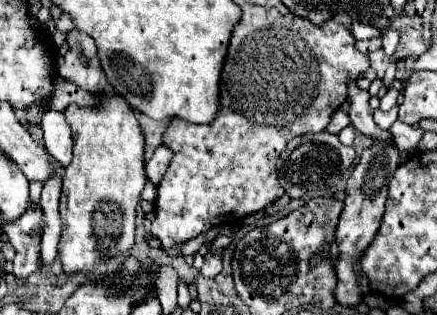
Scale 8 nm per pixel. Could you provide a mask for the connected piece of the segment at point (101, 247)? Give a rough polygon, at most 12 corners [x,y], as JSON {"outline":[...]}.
{"outline":[[121,97],[69,105],[63,271],[135,243],[143,133]]}

